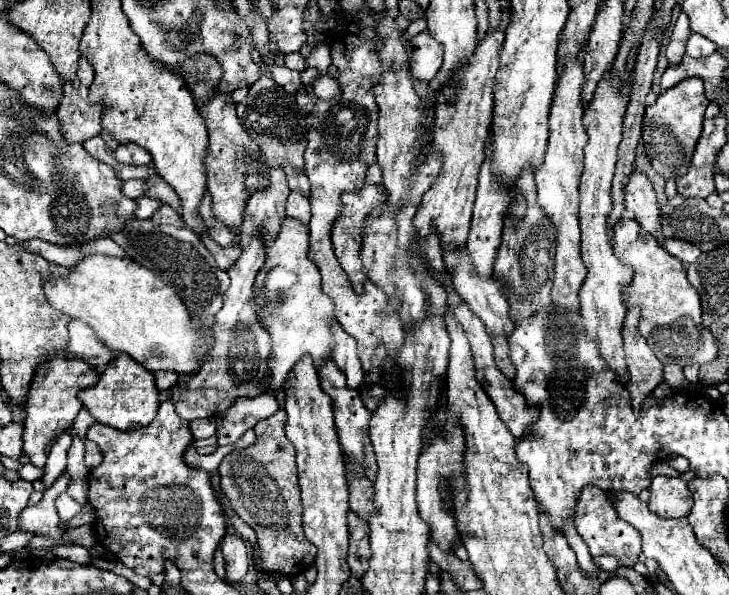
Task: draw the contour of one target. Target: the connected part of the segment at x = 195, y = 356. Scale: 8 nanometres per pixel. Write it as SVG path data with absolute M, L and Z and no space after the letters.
M87 255L67 277L47 281L43 291L55 309L85 321L105 347L131 355L149 371L167 369L193 373L205 357L207 337L193 331L189 311L173 287L165 285L157 275L135 261Z

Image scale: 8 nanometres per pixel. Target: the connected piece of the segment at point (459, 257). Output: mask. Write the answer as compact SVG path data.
M441 245L441 247L443 247L443 261L445 261L451 281L453 281L453 289L459 293L459 297L485 323L489 335L509 335L513 331L515 323L509 317L509 301L503 293L503 287L499 285L499 281L493 277L489 277L489 279L479 277L473 271L473 263L471 263L467 247L451 247L451 245Z

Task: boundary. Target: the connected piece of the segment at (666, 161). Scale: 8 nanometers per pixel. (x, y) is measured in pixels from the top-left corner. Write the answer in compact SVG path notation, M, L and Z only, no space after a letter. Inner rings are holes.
M685 79L685 83L677 83L677 87L671 87L663 91L653 105L645 109L643 117L643 145L647 149L649 161L653 169L665 177L665 179L677 179L679 175L687 173L695 143L703 129L703 113L709 105L709 99L705 97L705 89L701 79Z

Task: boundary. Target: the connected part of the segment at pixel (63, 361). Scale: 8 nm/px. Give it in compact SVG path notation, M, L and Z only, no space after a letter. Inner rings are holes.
M53 349L49 355L45 355L43 363L37 367L35 377L31 381L31 389L27 393L25 403L25 431L23 431L23 453L29 457L31 465L43 469L47 455L51 447L55 445L57 437L71 429L73 419L83 409L81 401L77 399L77 393L93 383L97 383L99 373L85 363L85 359L69 355L65 349Z

